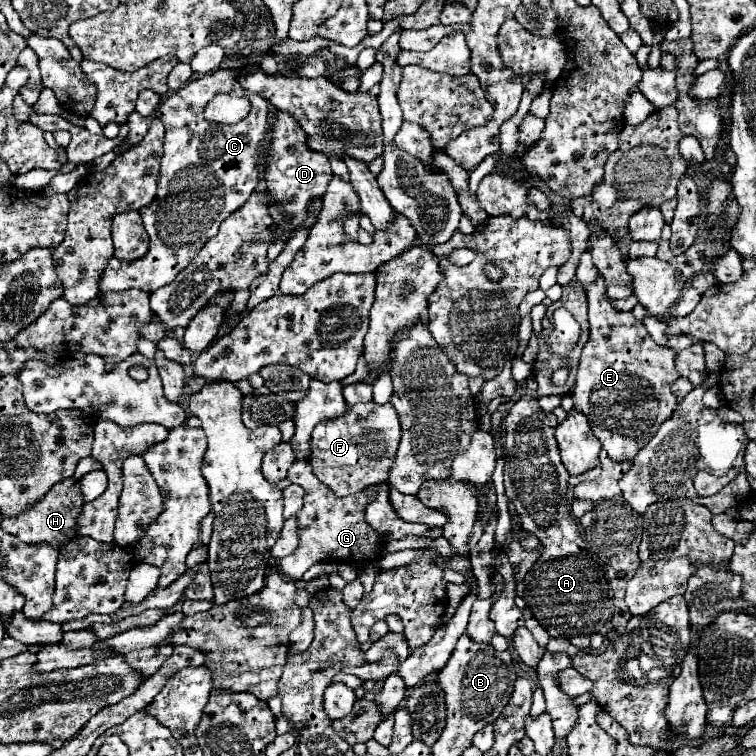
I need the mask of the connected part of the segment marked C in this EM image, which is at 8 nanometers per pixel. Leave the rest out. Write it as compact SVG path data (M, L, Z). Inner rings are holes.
M218 69L190 81L176 93L168 95L158 107L156 117L166 123L158 195L152 205L140 211L146 233L150 235L150 249L146 257L134 263L110 259L102 273L102 293L126 291L132 287L152 293L172 283L176 275L190 265L204 243L218 233L220 223L238 211L254 193L260 181L258 157L262 153L264 137L268 135L269 101L242 89L238 75L240 69ZM225 93L248 97L252 109L244 121L218 127L218 123L204 119L204 107L217 94Z

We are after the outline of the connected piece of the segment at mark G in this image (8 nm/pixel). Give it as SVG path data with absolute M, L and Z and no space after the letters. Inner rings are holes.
M294 461L292 467L288 469L288 479L304 489L304 505L298 513L298 525L300 525L298 549L292 555L280 559L280 569L288 579L300 581L302 575L314 563L320 561L362 565L372 559L362 559L360 555L376 555L380 549L384 549L382 539L372 531L372 527L364 519L364 509L368 503L364 499L364 491L358 491L342 499L334 497L334 493L328 487L318 483L308 461Z

